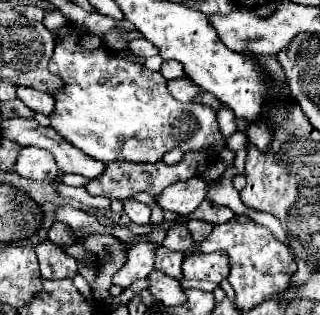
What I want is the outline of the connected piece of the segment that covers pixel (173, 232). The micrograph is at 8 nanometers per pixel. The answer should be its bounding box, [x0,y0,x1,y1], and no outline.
[164,219,194,253]

